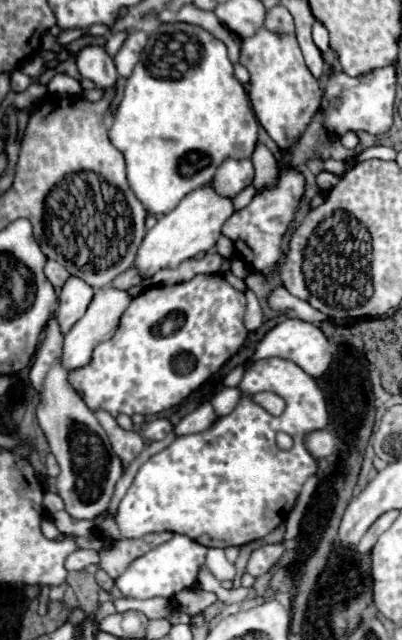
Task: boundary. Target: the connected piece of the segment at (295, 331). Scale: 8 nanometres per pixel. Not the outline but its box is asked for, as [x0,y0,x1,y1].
[252,317,332,389]

